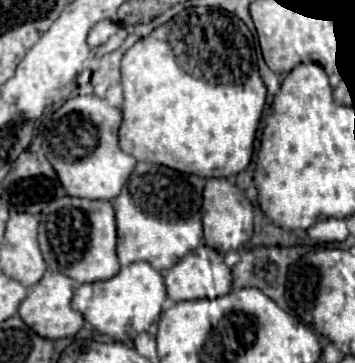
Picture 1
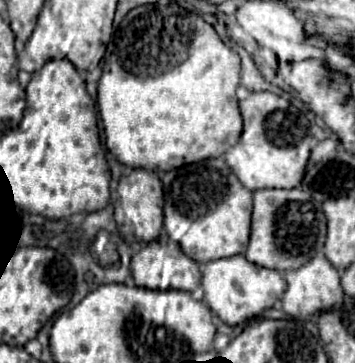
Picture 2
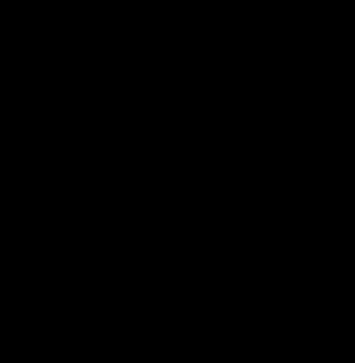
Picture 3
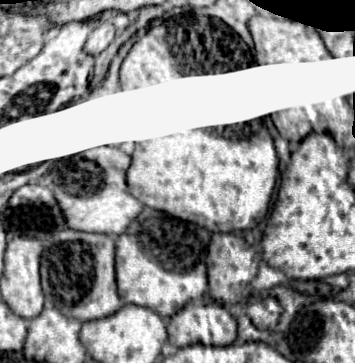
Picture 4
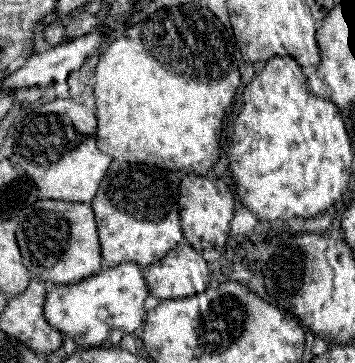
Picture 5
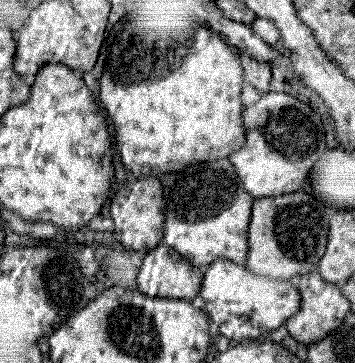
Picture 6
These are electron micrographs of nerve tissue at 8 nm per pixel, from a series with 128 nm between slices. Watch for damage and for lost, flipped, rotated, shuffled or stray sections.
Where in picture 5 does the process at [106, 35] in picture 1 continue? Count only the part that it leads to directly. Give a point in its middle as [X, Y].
[55, 34]

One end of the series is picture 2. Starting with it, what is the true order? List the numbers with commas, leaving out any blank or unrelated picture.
2, 4, 1, 6, 5

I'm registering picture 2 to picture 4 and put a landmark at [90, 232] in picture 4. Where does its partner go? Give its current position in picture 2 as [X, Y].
[279, 188]

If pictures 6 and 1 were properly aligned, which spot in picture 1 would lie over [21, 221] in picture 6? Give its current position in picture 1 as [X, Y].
[341, 222]

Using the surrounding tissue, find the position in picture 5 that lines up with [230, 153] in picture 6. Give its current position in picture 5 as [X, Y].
[113, 156]

